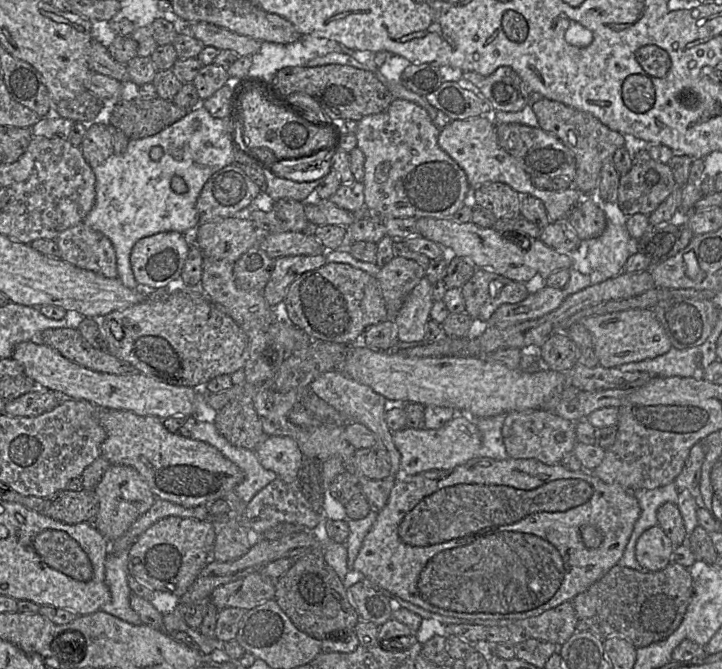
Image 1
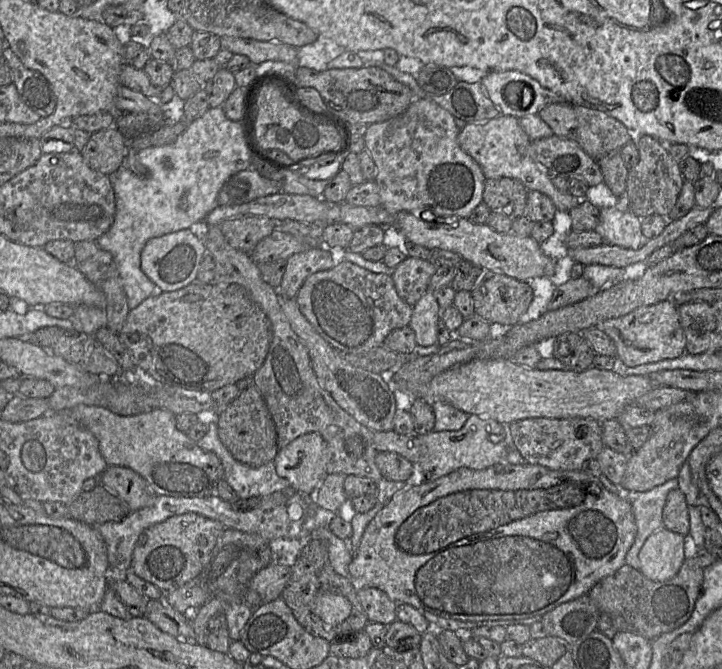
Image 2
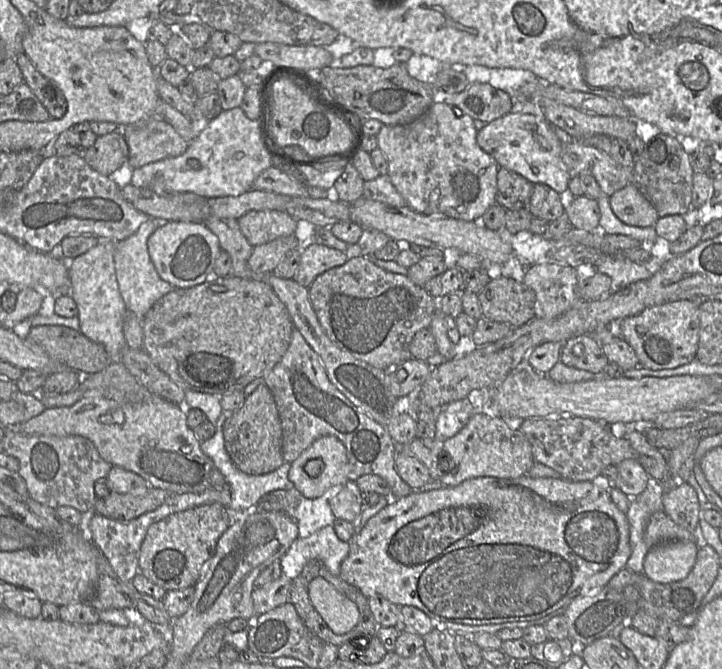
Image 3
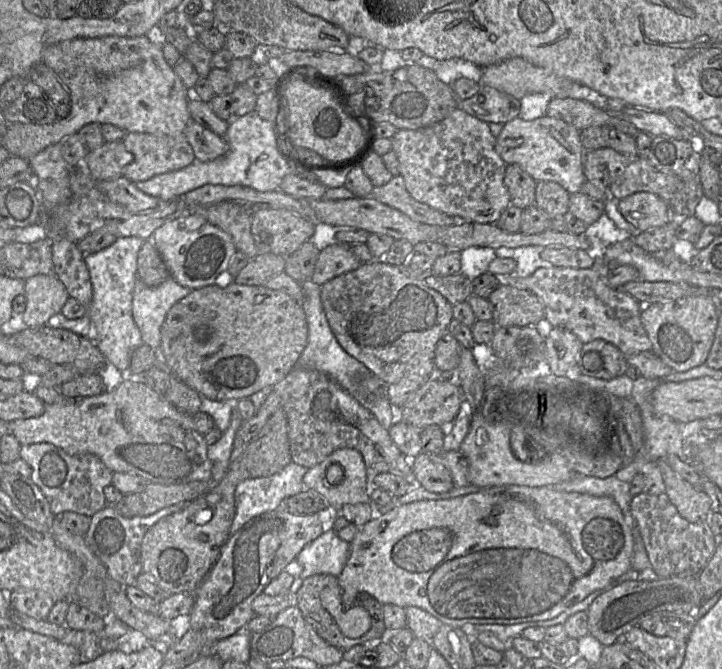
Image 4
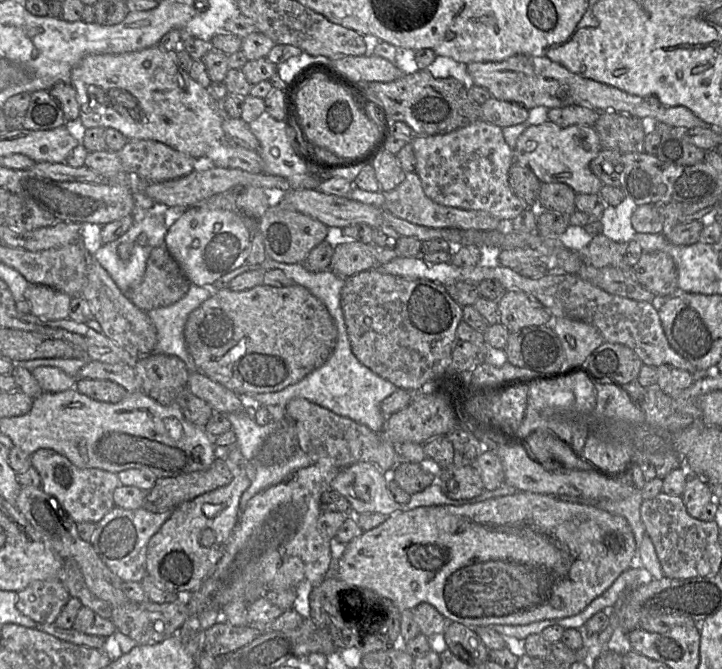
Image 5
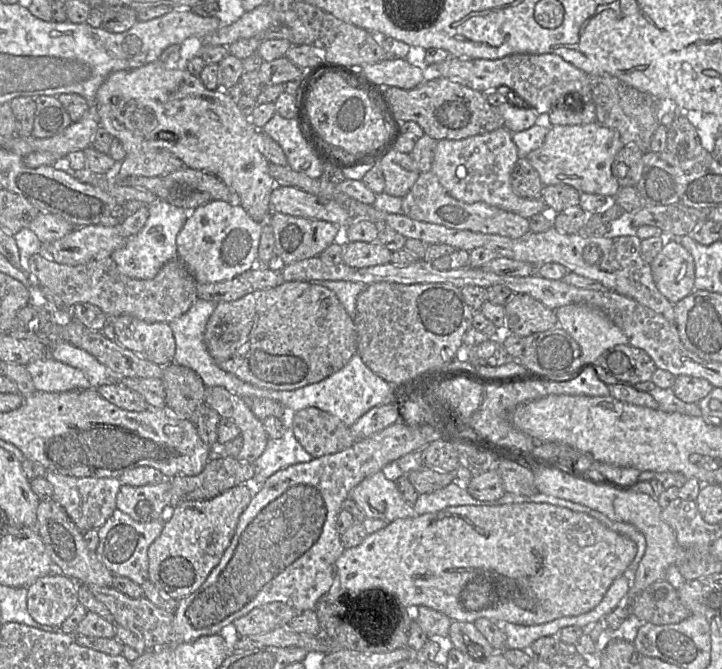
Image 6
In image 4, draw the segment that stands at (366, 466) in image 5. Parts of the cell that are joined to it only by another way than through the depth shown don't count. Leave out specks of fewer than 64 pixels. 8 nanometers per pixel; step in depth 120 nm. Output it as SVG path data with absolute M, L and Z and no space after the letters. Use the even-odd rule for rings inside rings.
M340 448L332 452L323 462L307 469L303 477L306 489L321 494L338 511L345 504L369 502L370 481L362 455L352 448Z

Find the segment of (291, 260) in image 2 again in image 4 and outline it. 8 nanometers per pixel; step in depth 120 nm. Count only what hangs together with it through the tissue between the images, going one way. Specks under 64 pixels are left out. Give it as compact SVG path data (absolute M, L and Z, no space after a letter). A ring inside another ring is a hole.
M336 243L320 250L311 280L321 286L325 282L353 271L361 261L347 248L345 243Z

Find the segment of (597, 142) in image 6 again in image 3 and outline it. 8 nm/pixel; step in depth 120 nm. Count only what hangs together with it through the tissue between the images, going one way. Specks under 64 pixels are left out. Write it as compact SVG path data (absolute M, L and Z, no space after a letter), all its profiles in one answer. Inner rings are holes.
M519 112L506 115L486 124L480 124L477 133L478 145L491 155L500 167L512 170L532 184L545 184L562 194L568 190L572 174L561 159L563 142L544 117Z

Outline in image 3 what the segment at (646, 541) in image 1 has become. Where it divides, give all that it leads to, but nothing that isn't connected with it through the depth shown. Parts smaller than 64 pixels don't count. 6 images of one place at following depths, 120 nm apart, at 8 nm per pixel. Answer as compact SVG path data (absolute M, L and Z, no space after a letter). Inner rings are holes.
M669 541L649 548L643 573L650 580L669 583L685 578L693 568L698 547L692 541Z

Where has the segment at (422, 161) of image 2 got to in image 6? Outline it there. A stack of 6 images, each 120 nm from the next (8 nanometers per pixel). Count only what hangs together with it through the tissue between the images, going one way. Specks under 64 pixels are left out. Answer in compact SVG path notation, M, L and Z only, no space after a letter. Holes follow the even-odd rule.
M505 127L460 140L437 140L431 171L453 198L466 203L484 202L516 213L524 218L547 210L542 198L527 199L518 196L511 185L511 173L520 158L512 132Z

